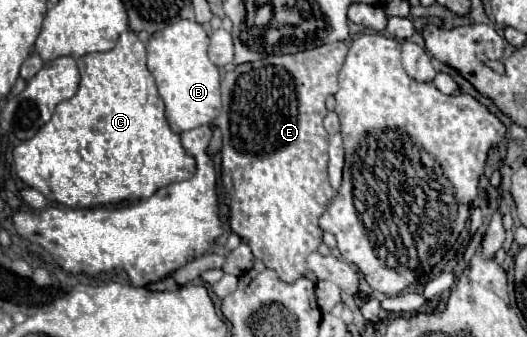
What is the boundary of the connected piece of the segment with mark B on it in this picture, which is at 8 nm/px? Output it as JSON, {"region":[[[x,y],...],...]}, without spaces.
{"region":[[[177,21],[151,35],[147,43],[147,67],[165,101],[165,115],[175,133],[209,125],[221,113],[219,69],[207,57],[209,35],[197,21]]]}

